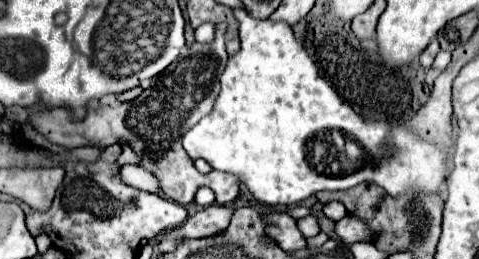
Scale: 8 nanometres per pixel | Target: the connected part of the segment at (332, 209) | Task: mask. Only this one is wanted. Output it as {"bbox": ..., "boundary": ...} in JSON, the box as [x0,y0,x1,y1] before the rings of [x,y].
{"bbox":[323,202,347,222],"boundary":[[[327,202],[327,204],[323,206],[323,212],[325,212],[325,216],[331,218],[333,222],[341,220],[341,218],[347,214],[347,210],[345,210],[345,206],[343,206],[341,202]]]}

